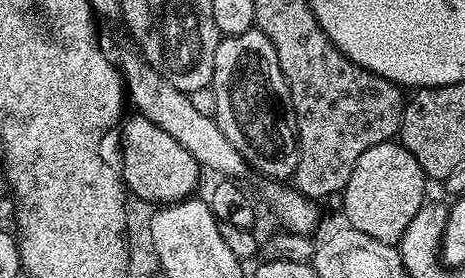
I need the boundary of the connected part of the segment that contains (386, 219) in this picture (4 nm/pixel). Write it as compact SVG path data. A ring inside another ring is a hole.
M400 142L371 146L371 150L366 150L360 156L359 162L355 162L355 170L351 170L351 178L345 187L344 223L355 230L363 230L363 234L368 234L370 238L379 238L379 242L396 245L407 230L407 226L411 226L411 218L415 218L415 214L419 214L421 205L426 203L425 184L427 185L425 171Z

